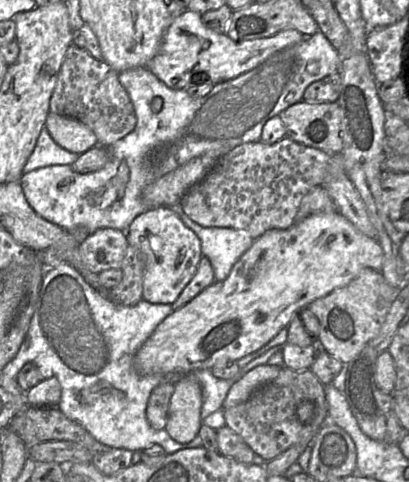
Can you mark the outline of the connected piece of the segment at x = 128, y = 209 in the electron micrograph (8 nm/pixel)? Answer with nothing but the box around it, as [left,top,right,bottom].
[20,31,340,234]

